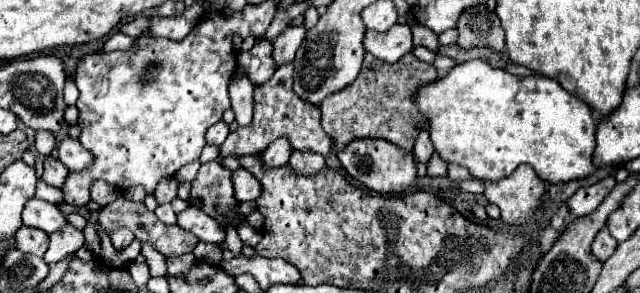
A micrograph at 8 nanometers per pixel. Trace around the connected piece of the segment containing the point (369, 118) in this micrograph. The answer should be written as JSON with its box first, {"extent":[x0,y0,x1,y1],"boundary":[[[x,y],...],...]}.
{"extent":[322,52,436,150],"boundary":[[[408,52],[394,64],[366,54],[362,74],[358,74],[358,78],[350,86],[346,86],[346,90],[340,90],[338,94],[332,94],[330,98],[326,98],[326,102],[322,102],[322,128],[338,148],[344,148],[360,138],[382,138],[400,146],[402,150],[412,150],[414,140],[426,126],[426,122],[418,114],[418,110],[414,110],[410,98],[418,86],[436,78],[436,68],[432,64],[420,62],[412,52]]]}

